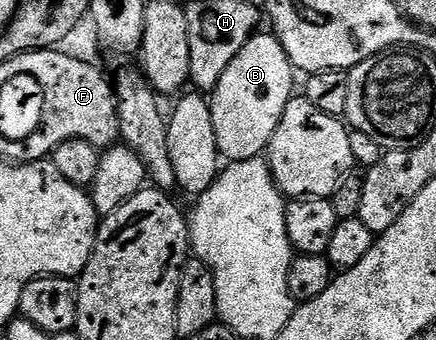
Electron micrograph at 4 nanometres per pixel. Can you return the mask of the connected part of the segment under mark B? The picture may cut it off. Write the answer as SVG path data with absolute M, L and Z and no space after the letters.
M258 33L243 45L235 61L227 65L227 73L223 73L219 88L221 111L219 107L213 113L217 149L222 160L242 163L266 154L283 109L294 98L293 75L295 68L276 35Z

